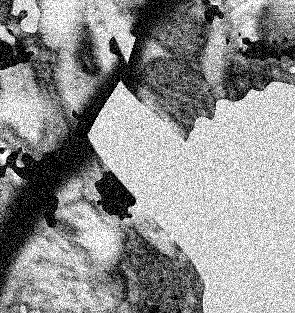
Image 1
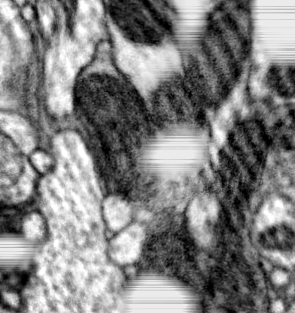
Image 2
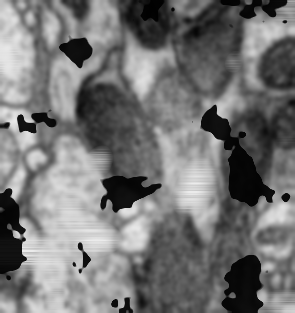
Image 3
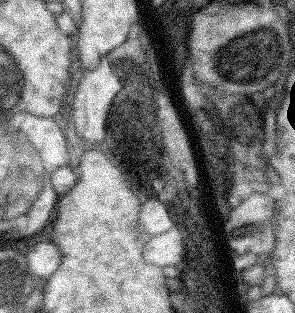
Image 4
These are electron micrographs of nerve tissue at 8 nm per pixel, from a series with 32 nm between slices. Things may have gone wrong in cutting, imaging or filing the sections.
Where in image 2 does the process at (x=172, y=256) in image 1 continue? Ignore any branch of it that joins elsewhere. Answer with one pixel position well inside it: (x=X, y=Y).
(x=203, y=212)

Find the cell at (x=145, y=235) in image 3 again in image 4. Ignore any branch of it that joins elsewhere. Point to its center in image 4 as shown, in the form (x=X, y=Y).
(x=167, y=250)

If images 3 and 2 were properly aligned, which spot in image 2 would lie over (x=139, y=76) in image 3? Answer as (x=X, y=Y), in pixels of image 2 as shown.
(x=136, y=70)

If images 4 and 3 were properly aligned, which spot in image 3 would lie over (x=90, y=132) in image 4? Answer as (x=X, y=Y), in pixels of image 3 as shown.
(x=64, y=117)

